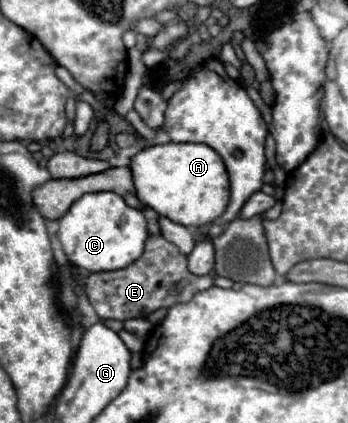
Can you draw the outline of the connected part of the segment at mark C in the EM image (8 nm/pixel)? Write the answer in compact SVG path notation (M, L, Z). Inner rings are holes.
M114 192L84 194L70 206L70 210L58 222L58 240L62 242L64 254L74 266L88 274L126 268L142 256L144 242L148 238L144 214L128 206Z

